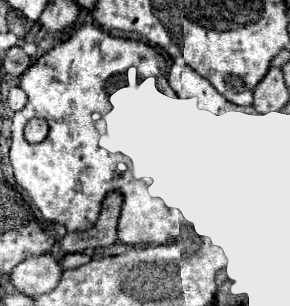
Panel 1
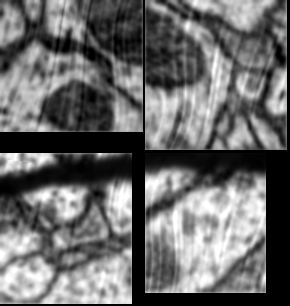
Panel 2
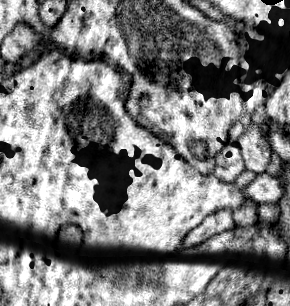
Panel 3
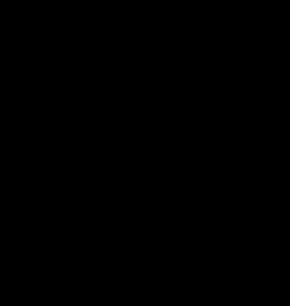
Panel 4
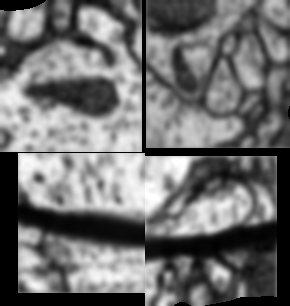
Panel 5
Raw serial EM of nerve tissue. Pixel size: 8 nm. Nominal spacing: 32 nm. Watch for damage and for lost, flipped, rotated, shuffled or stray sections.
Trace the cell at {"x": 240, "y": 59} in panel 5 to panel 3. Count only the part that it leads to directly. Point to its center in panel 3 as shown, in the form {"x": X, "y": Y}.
{"x": 255, "y": 149}

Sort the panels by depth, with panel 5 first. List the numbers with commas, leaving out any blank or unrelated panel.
5, 2, 1, 3

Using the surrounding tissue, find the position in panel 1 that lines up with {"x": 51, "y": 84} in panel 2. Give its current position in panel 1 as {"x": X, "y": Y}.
{"x": 107, "y": 65}

